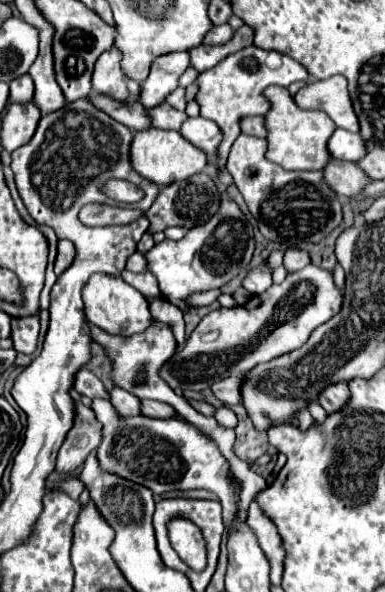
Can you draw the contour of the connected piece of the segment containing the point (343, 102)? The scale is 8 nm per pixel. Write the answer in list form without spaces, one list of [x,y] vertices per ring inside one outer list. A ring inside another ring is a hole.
[[[332,76],[326,80],[310,82],[308,86],[296,92],[294,102],[304,110],[326,112],[338,128],[344,128],[348,132],[358,132],[358,118],[352,110],[344,76]]]

